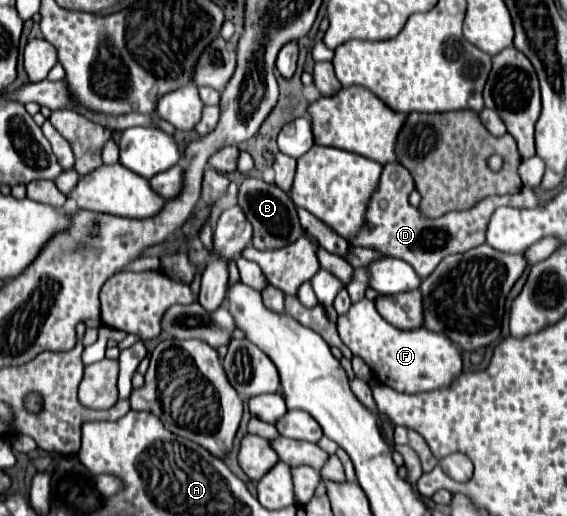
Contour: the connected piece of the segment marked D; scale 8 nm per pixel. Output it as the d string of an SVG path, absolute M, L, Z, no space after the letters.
M399 162L385 164L379 188L375 190L369 202L367 224L361 230L361 234L357 234L355 240L351 240L351 246L369 246L381 250L385 256L401 258L407 264L411 264L421 278L427 278L445 256L461 254L471 250L473 246L485 244L485 228L499 206L517 206L517 208L539 206L537 192L531 186L523 186L523 190L519 190L517 194L487 196L479 200L479 204L467 210L455 210L441 218L427 218L421 214L421 210L409 204L409 194L413 190L415 190L413 176L403 164Z

